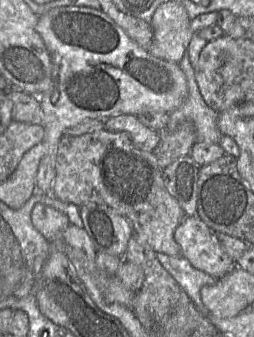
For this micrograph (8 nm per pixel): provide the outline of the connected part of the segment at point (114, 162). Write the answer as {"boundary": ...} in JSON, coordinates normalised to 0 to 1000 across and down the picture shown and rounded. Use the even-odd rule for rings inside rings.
{"boundary":[[[402,380],[315,404],[248,404],[220,457],[205,579],[307,614],[346,599],[417,605],[488,638],[539,709],[575,715],[610,748],[713,757],[685,688],[732,635],[657,561],[606,451],[539,439],[496,392]]]}

